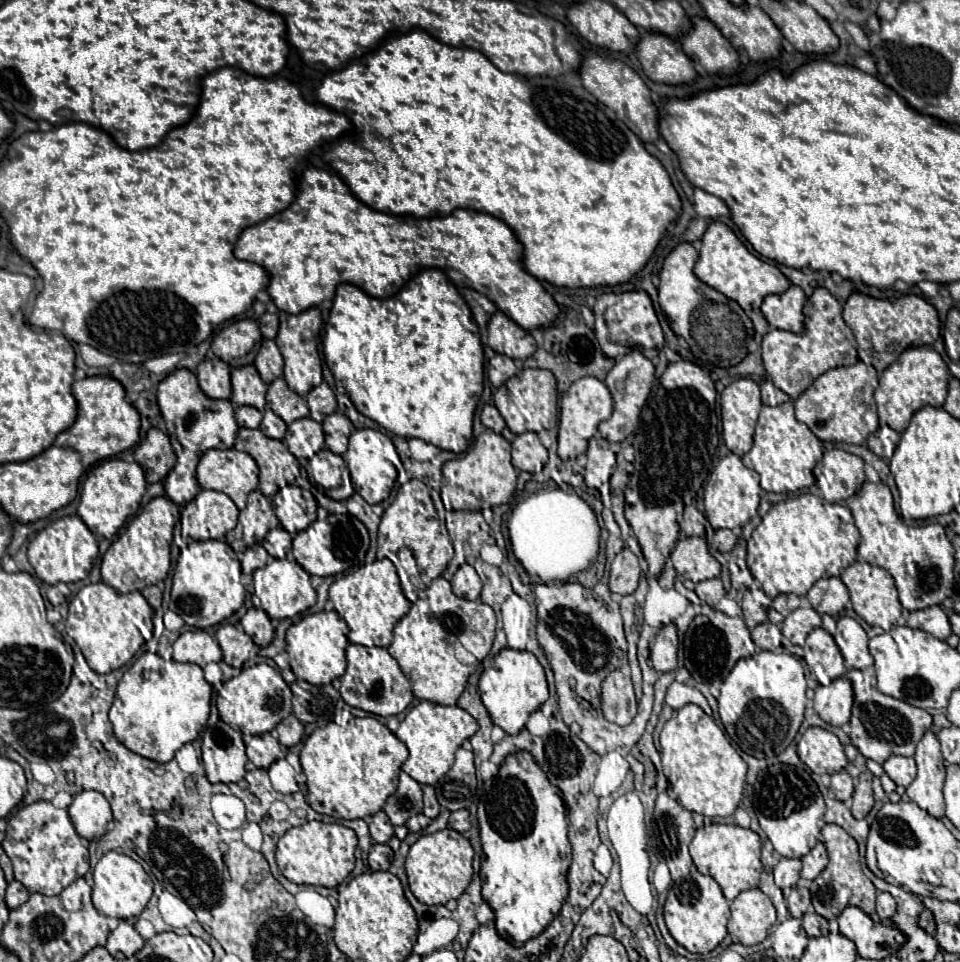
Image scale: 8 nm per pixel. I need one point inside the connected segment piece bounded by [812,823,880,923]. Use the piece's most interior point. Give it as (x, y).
(842, 883)

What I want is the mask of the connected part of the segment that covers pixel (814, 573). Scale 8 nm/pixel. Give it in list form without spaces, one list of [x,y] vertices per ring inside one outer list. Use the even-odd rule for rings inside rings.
[[[804,493],[770,507],[747,541],[746,562],[768,597],[774,599],[782,593],[806,595],[818,579],[838,577],[856,561],[858,541],[860,533],[848,507]]]

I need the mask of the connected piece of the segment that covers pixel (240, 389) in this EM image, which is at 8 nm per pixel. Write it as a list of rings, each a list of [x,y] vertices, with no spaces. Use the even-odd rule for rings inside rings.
[[[254,365],[232,369],[232,397],[230,397],[230,401],[234,405],[252,405],[258,411],[264,411],[266,389],[268,389],[268,385],[260,379]]]

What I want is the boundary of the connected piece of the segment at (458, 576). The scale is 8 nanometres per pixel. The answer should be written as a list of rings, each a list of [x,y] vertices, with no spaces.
[[[464,563],[452,577],[452,591],[462,597],[462,599],[470,599],[470,601],[478,601],[480,599],[480,591],[482,591],[482,581],[478,577],[478,573],[474,571],[472,565]]]

